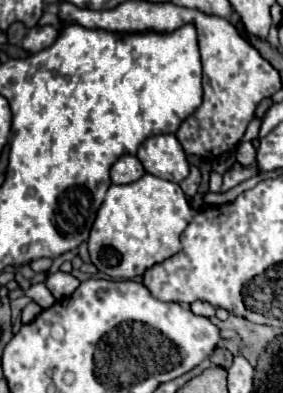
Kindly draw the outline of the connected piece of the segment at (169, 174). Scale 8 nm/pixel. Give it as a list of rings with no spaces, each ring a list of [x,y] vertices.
[[[173,134],[151,136],[137,150],[137,158],[141,160],[143,168],[157,178],[181,182],[189,176],[187,156]]]

